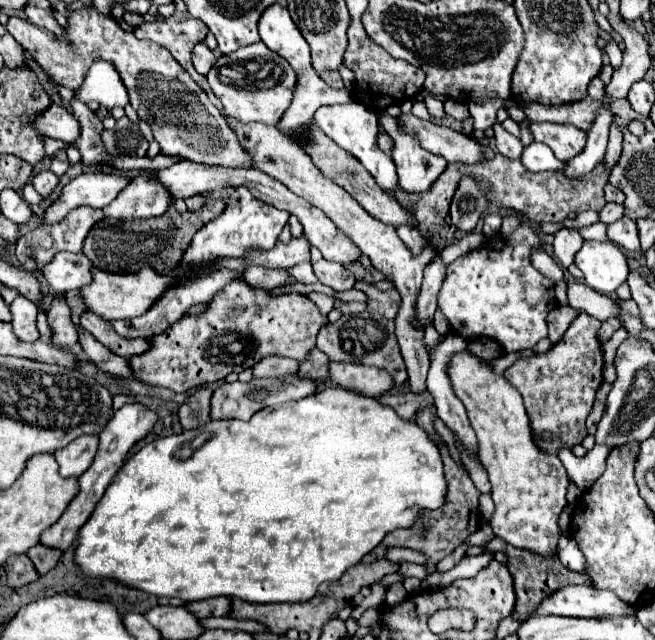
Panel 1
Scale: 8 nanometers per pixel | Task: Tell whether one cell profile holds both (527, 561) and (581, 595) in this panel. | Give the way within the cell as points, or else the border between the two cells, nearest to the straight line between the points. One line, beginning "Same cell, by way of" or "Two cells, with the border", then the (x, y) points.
Two cells, with the border (532, 616), (536, 608), (539, 608), (540, 604), (551, 593), (571, 585), (593, 587)

